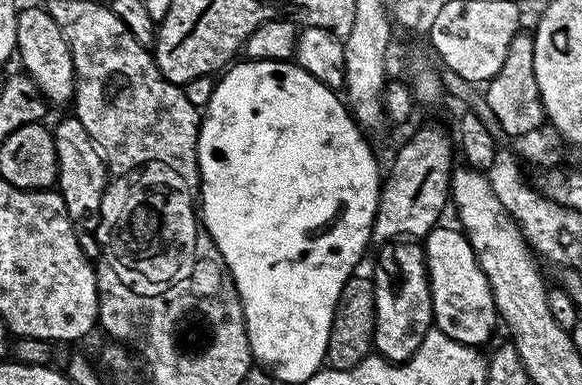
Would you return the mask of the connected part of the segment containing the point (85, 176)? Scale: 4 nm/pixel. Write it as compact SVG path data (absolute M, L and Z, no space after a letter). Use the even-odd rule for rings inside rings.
M68 117L61 121L52 131L54 145L58 153L58 190L64 198L64 208L68 214L68 220L72 222L74 233L78 237L78 245L89 257L100 254L100 243L95 237L100 227L100 210L102 209L102 197L104 187L108 184L108 168L103 154L96 142L86 133L86 125L74 117Z

